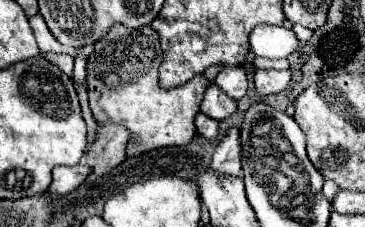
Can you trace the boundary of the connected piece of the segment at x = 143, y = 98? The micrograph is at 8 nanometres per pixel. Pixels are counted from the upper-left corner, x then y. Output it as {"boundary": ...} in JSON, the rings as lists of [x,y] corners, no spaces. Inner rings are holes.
{"boundary":[[[115,25],[103,39],[99,39],[93,47],[93,53],[87,59],[87,93],[89,93],[89,107],[99,125],[105,123],[119,123],[129,129],[129,143],[127,143],[127,157],[137,157],[151,149],[169,147],[169,145],[185,145],[195,137],[195,115],[199,113],[199,105],[203,99],[209,81],[203,75],[193,77],[189,83],[175,87],[175,89],[161,89],[159,87],[159,65],[161,65],[161,45],[159,35],[151,27],[141,29],[127,29],[123,25]]]}

